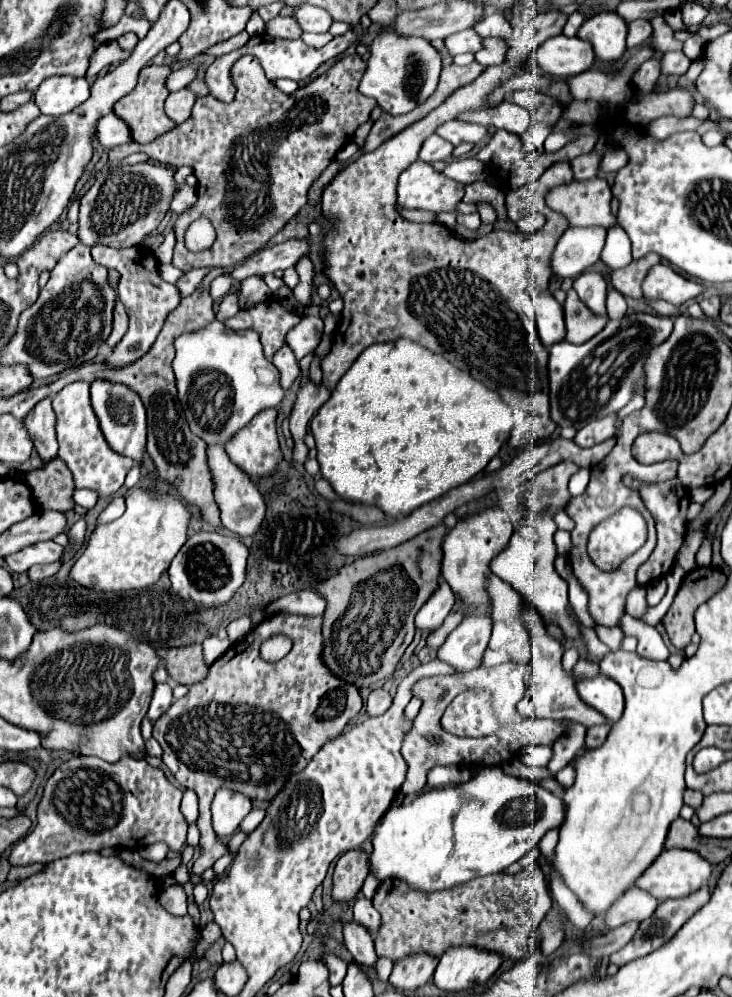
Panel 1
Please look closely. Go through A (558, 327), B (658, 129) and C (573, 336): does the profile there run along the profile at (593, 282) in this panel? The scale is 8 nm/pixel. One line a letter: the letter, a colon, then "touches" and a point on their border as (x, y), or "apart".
A: apart
B: apart
C: touches (587, 305)

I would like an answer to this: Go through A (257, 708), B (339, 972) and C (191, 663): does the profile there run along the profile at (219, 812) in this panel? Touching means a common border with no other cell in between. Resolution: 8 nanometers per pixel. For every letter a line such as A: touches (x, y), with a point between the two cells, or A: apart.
A: touches (212, 800)
B: apart
C: apart

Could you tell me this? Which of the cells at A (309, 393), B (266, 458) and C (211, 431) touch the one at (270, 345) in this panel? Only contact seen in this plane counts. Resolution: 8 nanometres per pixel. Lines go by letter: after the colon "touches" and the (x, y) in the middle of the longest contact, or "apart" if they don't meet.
A: apart
B: apart
C: touches (257, 334)

